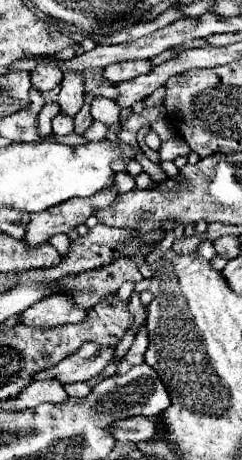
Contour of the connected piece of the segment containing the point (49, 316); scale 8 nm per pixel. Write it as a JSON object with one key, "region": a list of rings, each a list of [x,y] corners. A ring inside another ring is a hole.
{"region":[[[63,293],[49,295],[41,303],[29,307],[29,311],[21,313],[21,323],[33,327],[57,327],[63,323],[81,323],[87,315],[87,309],[75,307],[73,299]]]}

